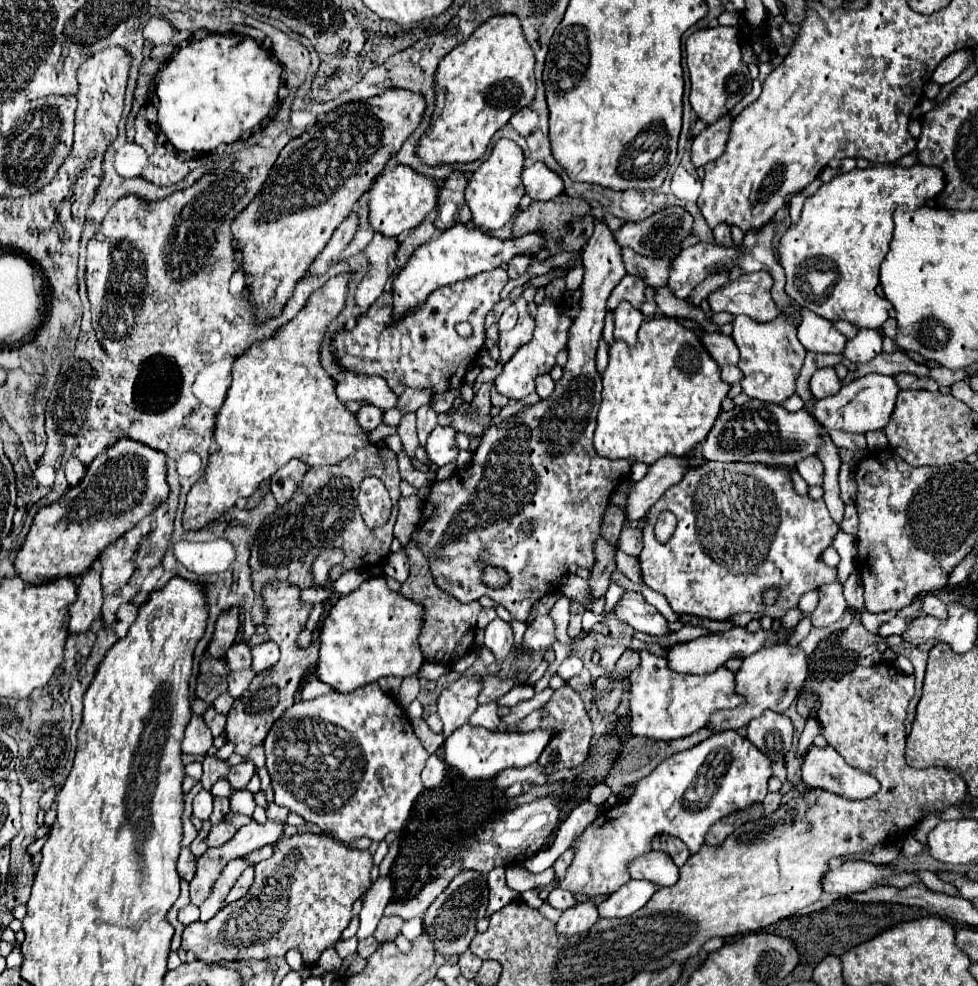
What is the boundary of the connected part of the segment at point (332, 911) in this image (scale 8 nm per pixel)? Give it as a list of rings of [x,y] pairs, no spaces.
[[[296,833],[290,837],[280,839],[280,843],[274,847],[274,855],[266,861],[260,861],[256,865],[256,877],[248,893],[234,901],[224,905],[210,921],[194,921],[190,923],[182,933],[182,949],[186,953],[194,953],[198,961],[204,961],[208,965],[228,963],[236,959],[276,959],[284,957],[292,947],[296,947],[302,953],[302,959],[308,967],[312,967],[320,953],[328,947],[332,947],[340,933],[350,923],[350,911],[352,903],[360,897],[360,893],[370,887],[370,869],[372,869],[372,855],[370,851],[352,849],[338,839],[322,833]]]

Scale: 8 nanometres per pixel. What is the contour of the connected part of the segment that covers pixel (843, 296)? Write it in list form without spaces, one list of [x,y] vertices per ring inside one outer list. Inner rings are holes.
[[[916,163],[912,167],[900,165],[872,165],[868,169],[852,169],[850,173],[836,175],[828,183],[824,183],[814,195],[804,201],[804,209],[800,215],[800,223],[794,231],[786,231],[780,239],[780,259],[786,271],[786,293],[800,305],[818,313],[824,319],[846,319],[860,329],[876,329],[888,319],[888,311],[892,305],[876,293],[880,263],[888,253],[888,245],[894,231],[894,209],[898,205],[924,205],[926,199],[938,197],[944,189],[944,175],[938,167],[926,167]]]

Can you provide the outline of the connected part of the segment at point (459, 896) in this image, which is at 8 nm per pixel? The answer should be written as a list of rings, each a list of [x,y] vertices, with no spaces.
[[[462,871],[458,877],[452,879],[450,887],[446,887],[426,909],[422,921],[424,921],[424,933],[434,943],[436,953],[444,957],[462,955],[470,941],[476,935],[476,923],[486,917],[488,909],[488,881],[484,873],[478,871]]]

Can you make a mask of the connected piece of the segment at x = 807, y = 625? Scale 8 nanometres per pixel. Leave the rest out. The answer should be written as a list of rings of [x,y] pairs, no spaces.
[[[811,615],[803,618],[799,624],[794,628],[794,635],[788,639],[789,645],[798,645],[808,635],[812,629]]]

